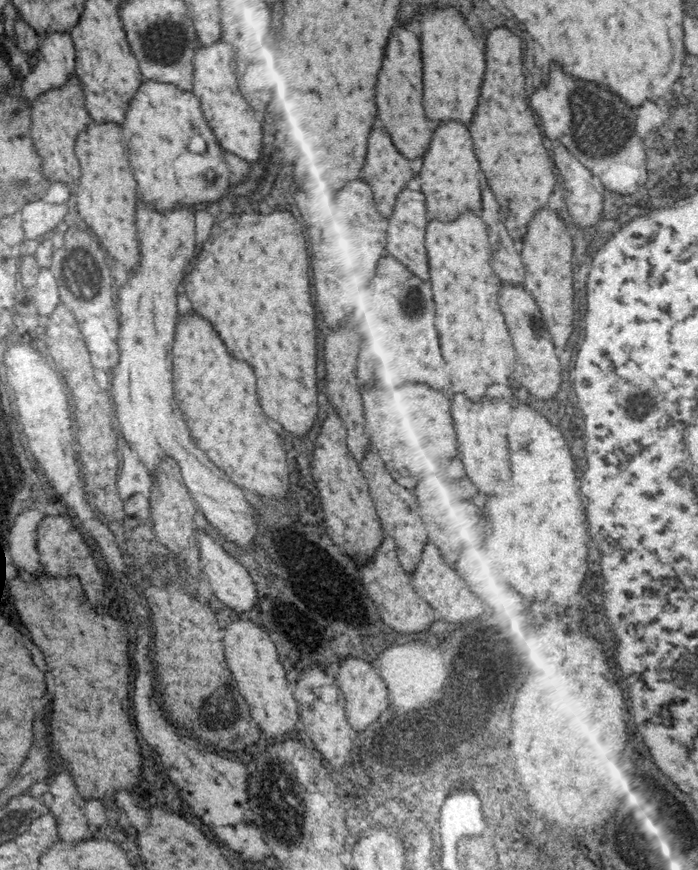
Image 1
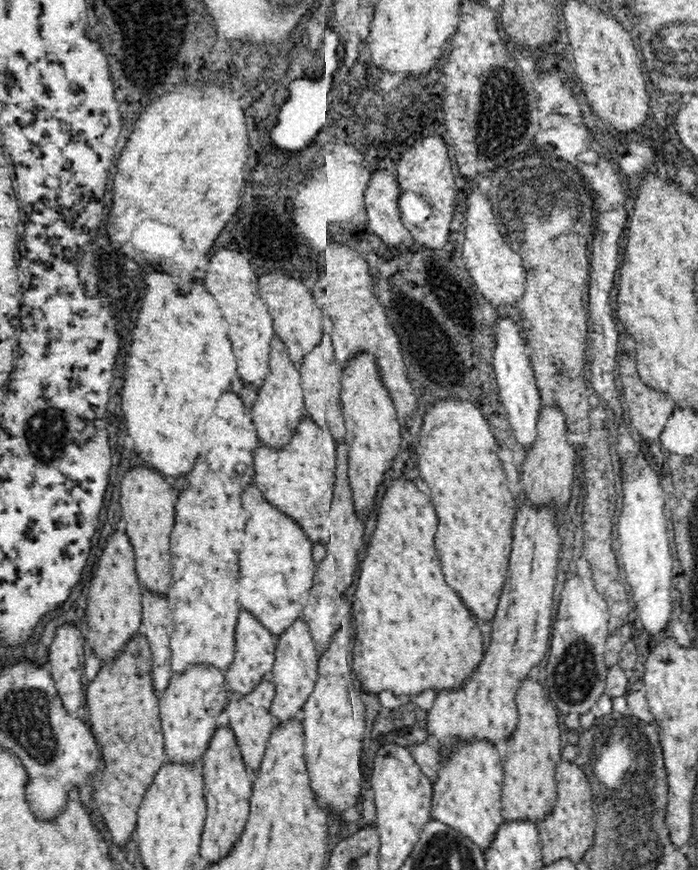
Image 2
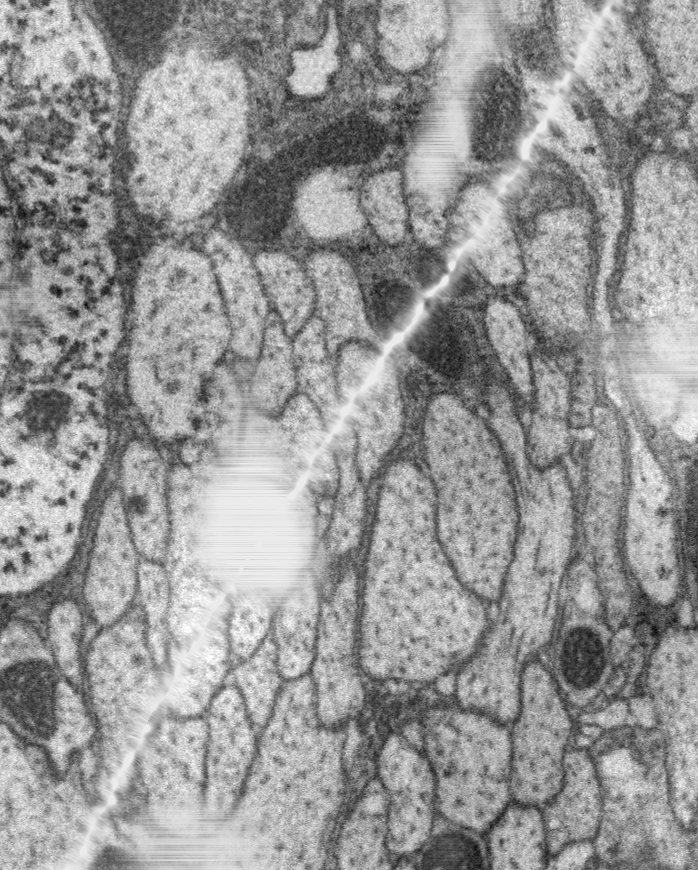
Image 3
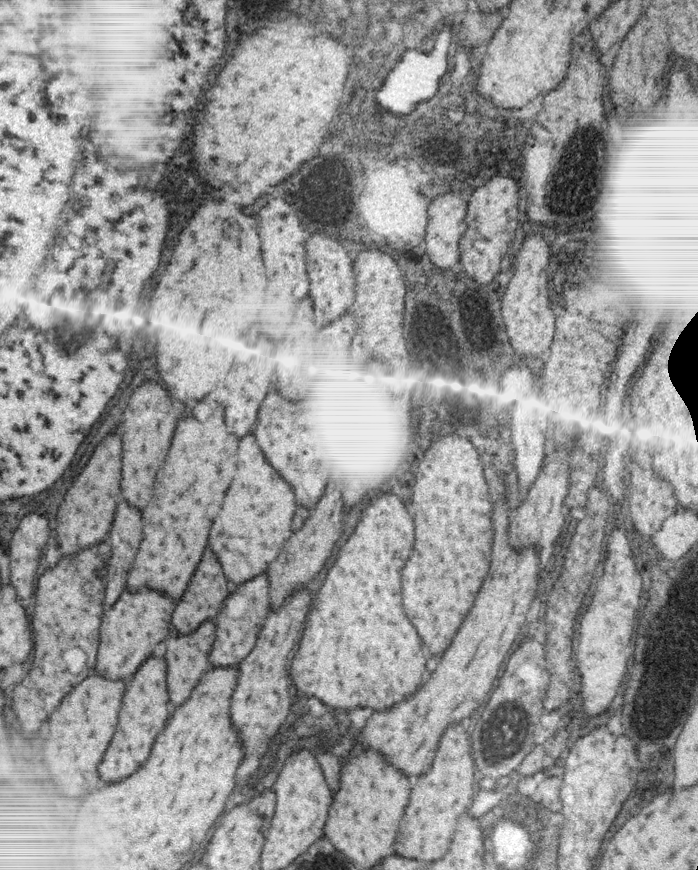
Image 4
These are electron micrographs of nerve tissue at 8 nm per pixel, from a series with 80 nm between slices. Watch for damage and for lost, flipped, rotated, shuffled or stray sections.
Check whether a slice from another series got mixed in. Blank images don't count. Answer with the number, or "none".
none

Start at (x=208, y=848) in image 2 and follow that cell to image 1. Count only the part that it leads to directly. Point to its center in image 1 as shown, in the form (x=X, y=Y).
(x=400, y=109)

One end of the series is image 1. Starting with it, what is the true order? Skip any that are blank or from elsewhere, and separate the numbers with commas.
1, 3, 4, 2

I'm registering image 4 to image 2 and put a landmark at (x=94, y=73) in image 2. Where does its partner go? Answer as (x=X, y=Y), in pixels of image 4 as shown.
(x=206, y=0)

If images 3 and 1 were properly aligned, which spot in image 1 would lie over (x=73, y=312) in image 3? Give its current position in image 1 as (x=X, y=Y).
(x=639, y=498)

